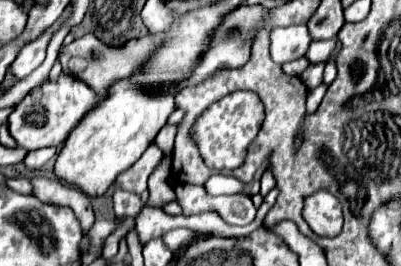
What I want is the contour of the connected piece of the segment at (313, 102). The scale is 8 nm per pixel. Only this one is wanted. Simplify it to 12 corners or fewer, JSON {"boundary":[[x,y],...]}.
{"boundary":[[321,84],[309,91],[307,114],[319,107],[328,85]]}

